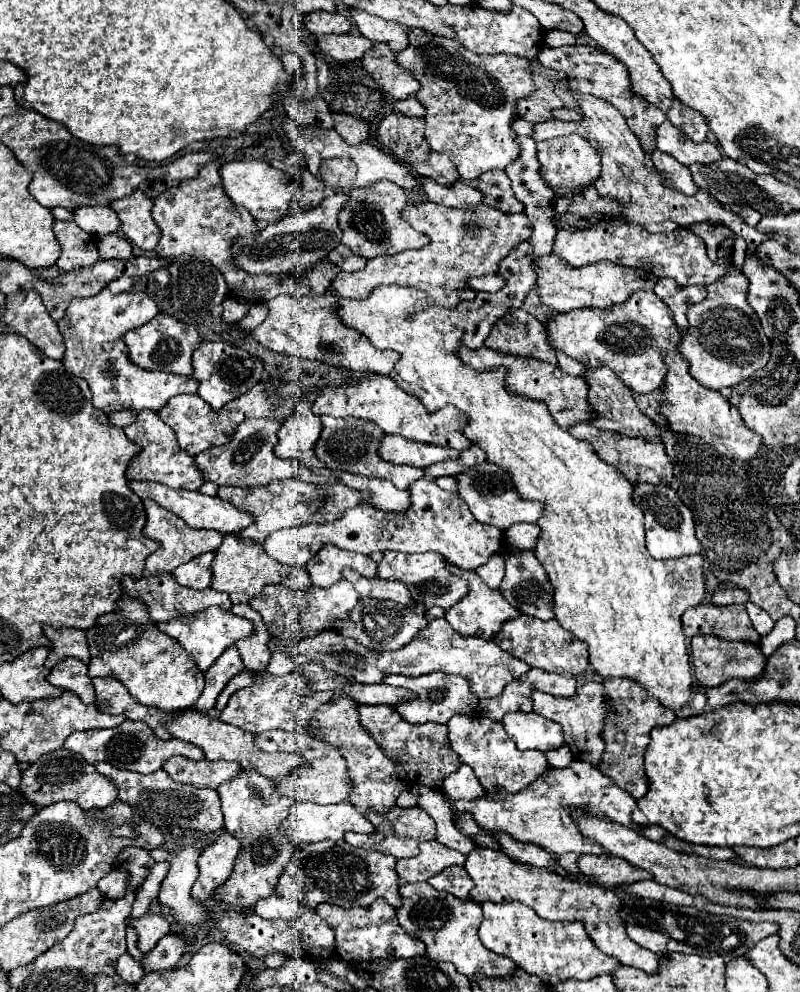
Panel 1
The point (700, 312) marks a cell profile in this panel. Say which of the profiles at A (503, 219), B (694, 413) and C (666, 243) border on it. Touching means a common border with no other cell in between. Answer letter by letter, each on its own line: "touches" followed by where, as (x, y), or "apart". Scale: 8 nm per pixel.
A: apart
B: touches (693, 376)
C: touches (720, 276)

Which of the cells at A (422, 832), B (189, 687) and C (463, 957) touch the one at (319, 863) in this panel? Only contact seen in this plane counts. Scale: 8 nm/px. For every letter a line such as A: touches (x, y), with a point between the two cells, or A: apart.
A: touches (376, 851)
B: apart
C: touches (399, 895)

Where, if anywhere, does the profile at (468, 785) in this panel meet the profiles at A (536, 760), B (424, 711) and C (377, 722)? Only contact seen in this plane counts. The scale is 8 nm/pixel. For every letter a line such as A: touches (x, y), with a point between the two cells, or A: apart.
A: touches (475, 775)
B: apart
C: touches (450, 774)

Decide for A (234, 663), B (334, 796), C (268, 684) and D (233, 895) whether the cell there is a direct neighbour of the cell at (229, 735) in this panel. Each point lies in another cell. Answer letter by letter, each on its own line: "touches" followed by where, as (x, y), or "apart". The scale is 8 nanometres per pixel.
A: touches (201, 711)
B: touches (290, 772)
C: touches (236, 726)
D: touches (260, 774)

